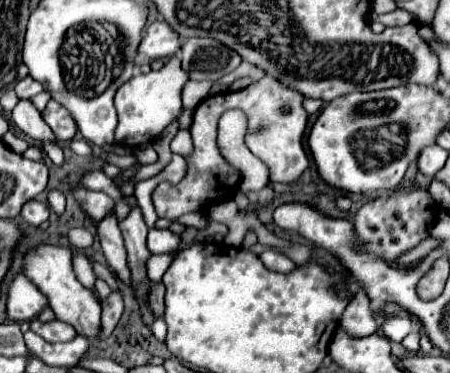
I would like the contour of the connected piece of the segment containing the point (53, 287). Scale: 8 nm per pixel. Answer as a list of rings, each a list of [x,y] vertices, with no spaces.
[[[37,246],[33,248],[25,258],[25,276],[33,280],[39,290],[49,298],[49,304],[57,316],[57,320],[71,324],[77,334],[97,340],[101,336],[101,304],[93,296],[91,290],[87,290],[73,274],[71,246]]]

